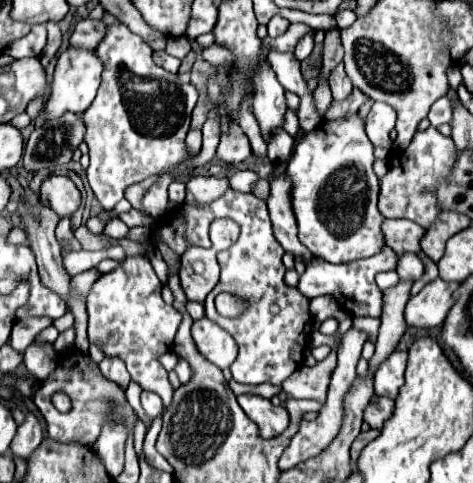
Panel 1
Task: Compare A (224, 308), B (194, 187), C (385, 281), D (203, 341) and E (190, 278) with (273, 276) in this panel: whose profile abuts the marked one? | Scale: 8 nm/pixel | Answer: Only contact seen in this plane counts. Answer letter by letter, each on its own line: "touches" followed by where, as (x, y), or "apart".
A: touches (231, 295)
B: touches (210, 201)
C: apart
D: touches (226, 332)
E: touches (218, 276)

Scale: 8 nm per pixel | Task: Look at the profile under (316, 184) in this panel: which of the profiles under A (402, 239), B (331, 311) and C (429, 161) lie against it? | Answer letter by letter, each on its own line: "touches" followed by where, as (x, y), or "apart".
A: touches (382, 231)
B: apart
C: touches (378, 199)

